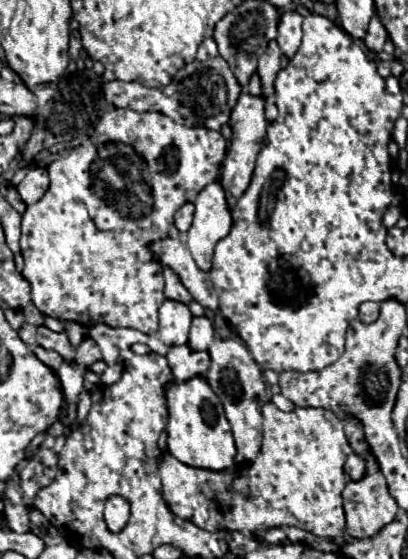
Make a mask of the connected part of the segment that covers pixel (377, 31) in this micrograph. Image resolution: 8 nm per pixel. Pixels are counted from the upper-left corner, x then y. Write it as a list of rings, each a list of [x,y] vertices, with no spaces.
[[[373,16],[373,20],[369,22],[369,28],[367,28],[367,34],[365,34],[365,46],[373,52],[381,52],[383,50],[383,44],[387,40],[387,32],[383,28],[383,24],[377,20],[377,16]]]

